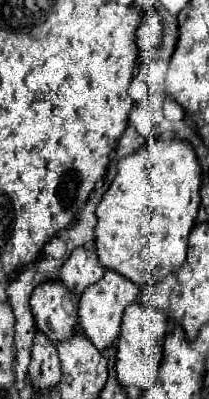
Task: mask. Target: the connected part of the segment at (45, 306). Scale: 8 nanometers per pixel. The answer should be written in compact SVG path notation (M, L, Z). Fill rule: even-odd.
M59 280L53 284L41 284L31 296L35 328L51 342L69 340L79 330L77 302L79 298L73 296L73 292L67 292Z

